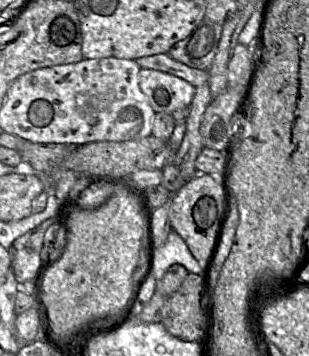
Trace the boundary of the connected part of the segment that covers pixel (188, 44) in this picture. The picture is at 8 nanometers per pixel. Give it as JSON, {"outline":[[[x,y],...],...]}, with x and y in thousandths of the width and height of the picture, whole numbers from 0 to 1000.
{"outline":[[[660,56],[599,110],[563,124],[544,154],[615,191],[676,197],[702,149],[722,70]]]}

